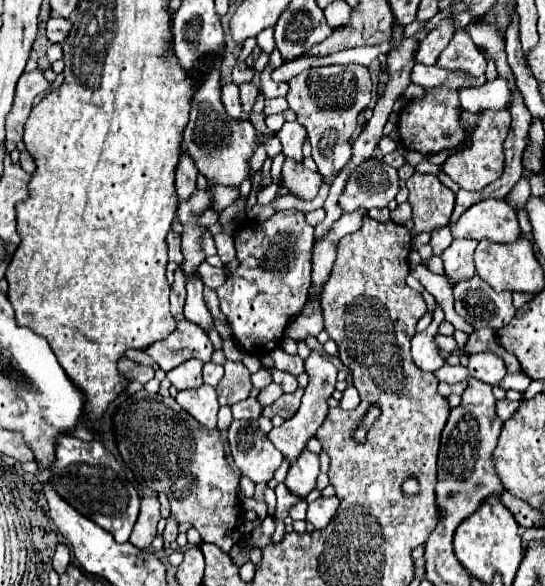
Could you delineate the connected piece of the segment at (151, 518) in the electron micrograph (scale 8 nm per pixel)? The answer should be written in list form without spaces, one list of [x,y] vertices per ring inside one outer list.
[[[145,496],[141,500],[141,514],[131,534],[131,544],[139,550],[149,550],[153,538],[157,536],[157,522],[159,522],[159,500],[155,496]]]

